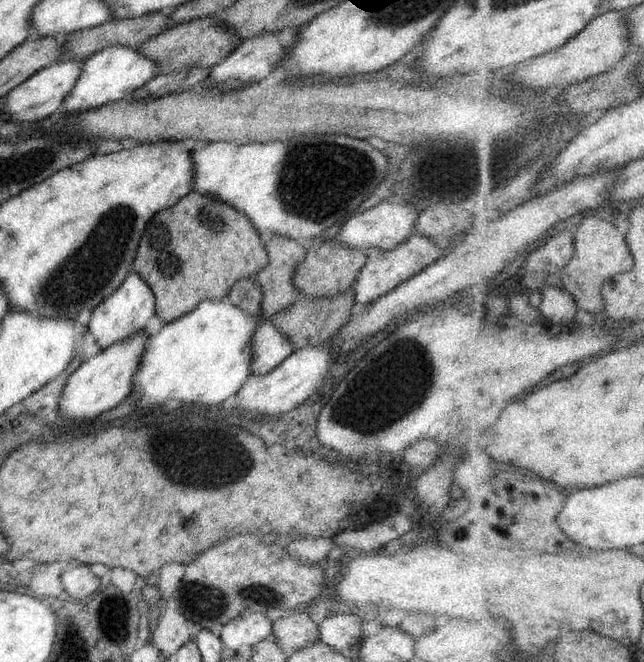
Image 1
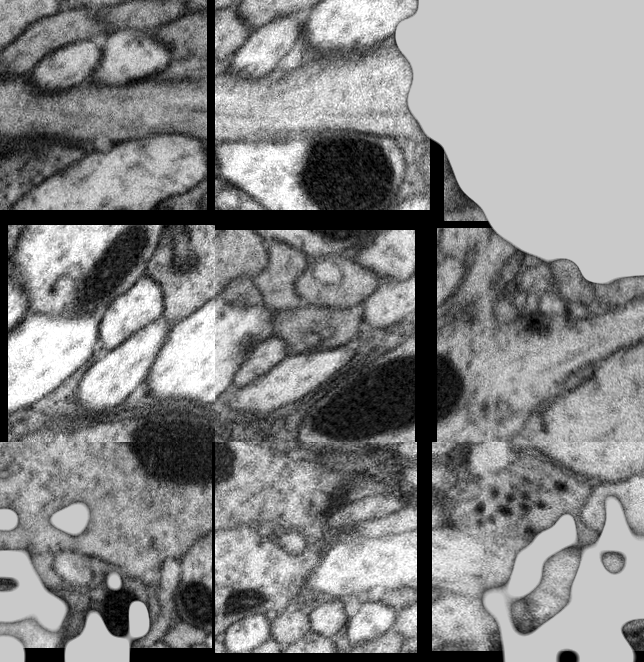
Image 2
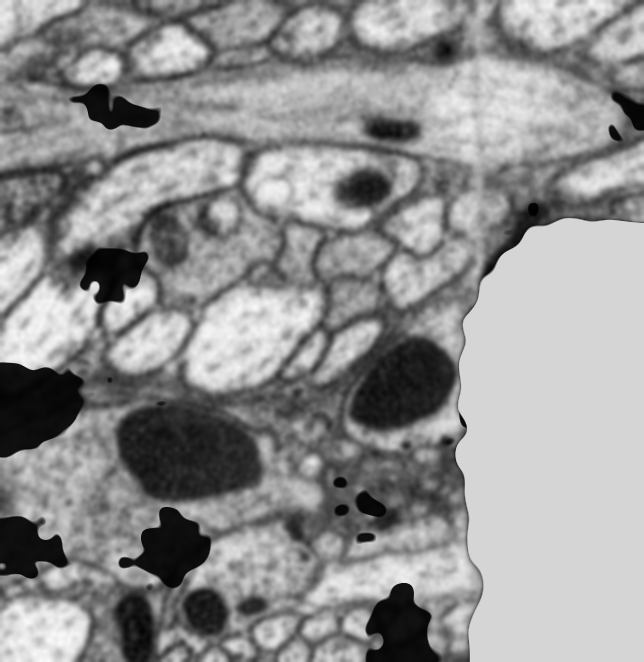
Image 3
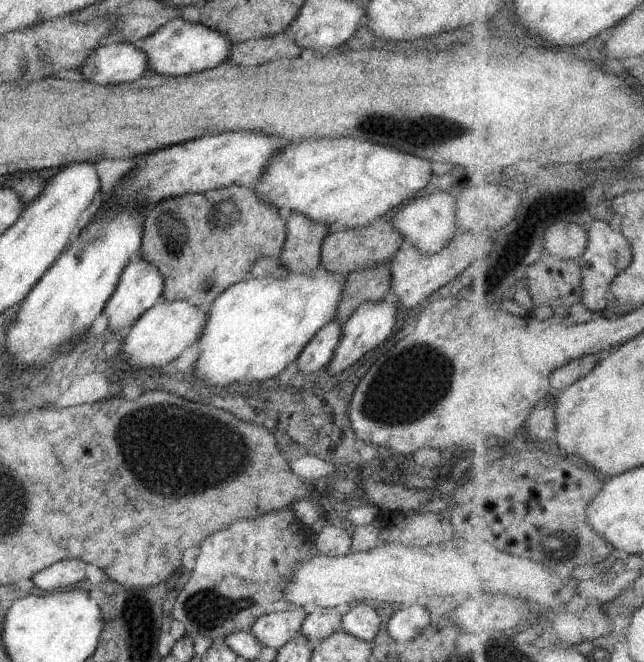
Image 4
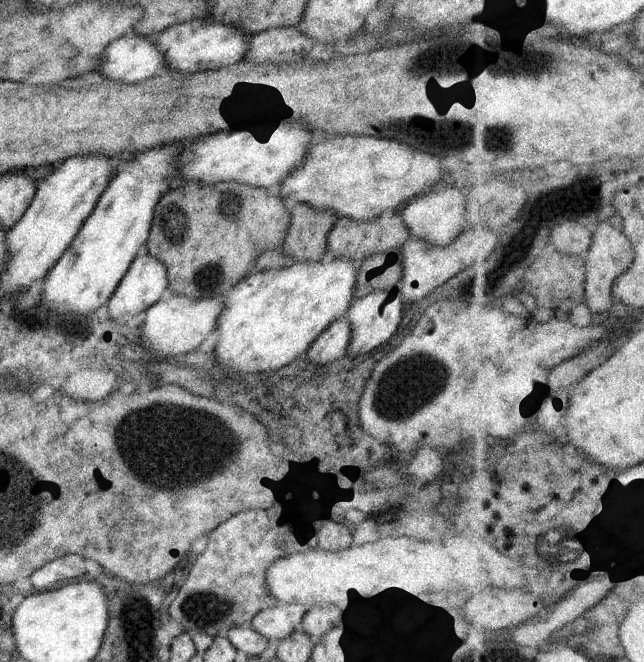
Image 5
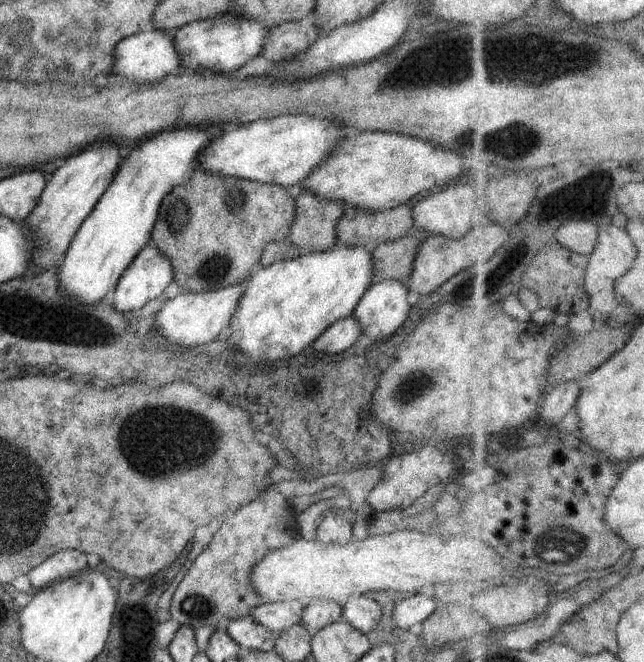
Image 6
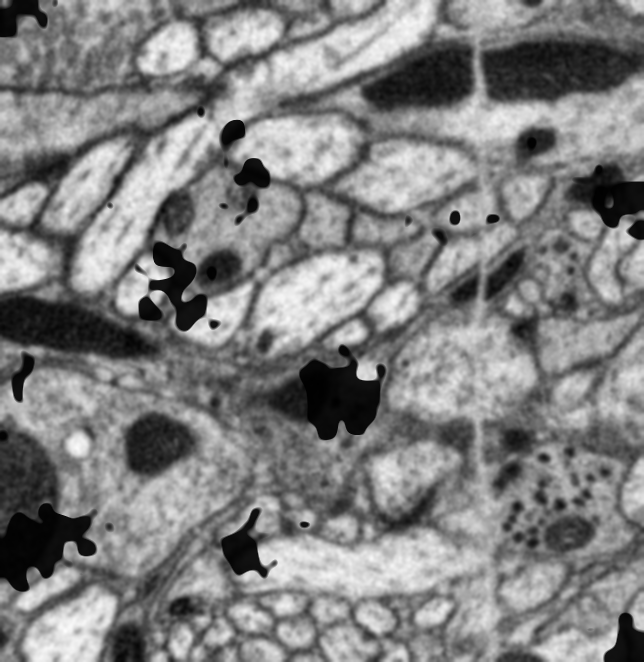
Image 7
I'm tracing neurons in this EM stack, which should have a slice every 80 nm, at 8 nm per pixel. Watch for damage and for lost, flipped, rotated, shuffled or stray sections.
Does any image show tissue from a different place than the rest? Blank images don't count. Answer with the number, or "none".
none

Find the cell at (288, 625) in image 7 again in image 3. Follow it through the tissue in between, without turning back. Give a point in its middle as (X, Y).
(292, 658)

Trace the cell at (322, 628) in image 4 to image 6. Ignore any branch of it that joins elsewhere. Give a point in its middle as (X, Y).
(318, 613)

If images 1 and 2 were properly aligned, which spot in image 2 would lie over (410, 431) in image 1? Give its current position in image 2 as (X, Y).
(400, 437)

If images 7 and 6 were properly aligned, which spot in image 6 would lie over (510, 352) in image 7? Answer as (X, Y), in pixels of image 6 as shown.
(512, 354)

